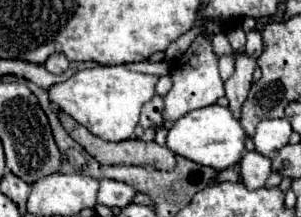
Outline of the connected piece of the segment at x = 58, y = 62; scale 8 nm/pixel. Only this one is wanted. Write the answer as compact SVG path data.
M53 53L43 65L45 65L45 69L47 69L49 73L61 75L61 73L69 67L69 61L67 61L67 57L65 57L63 53Z

